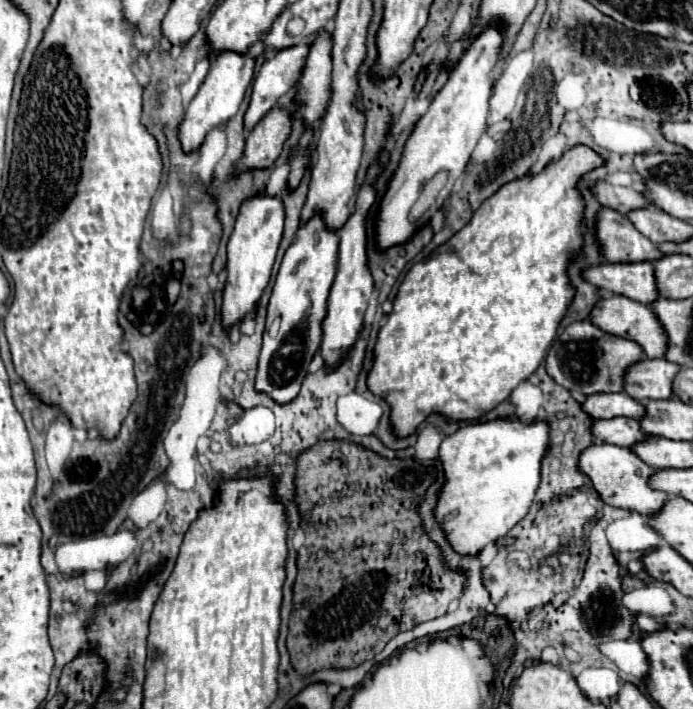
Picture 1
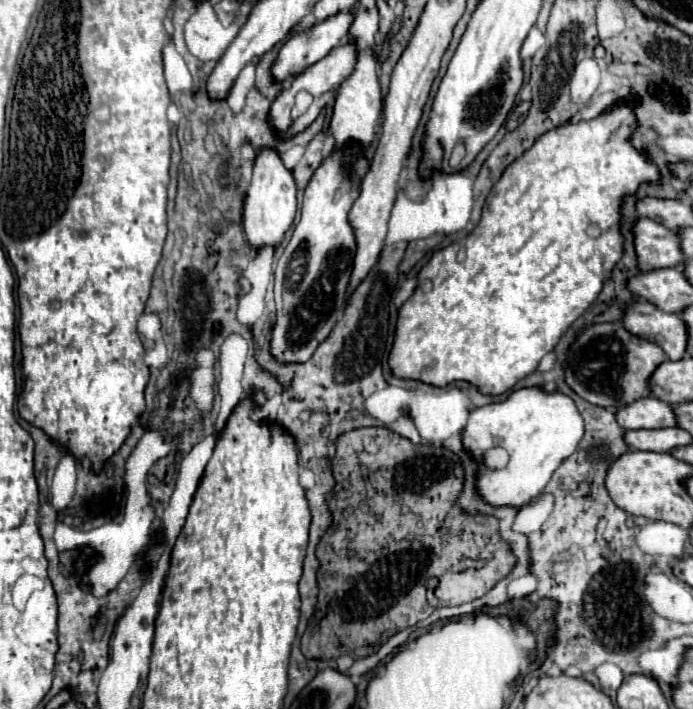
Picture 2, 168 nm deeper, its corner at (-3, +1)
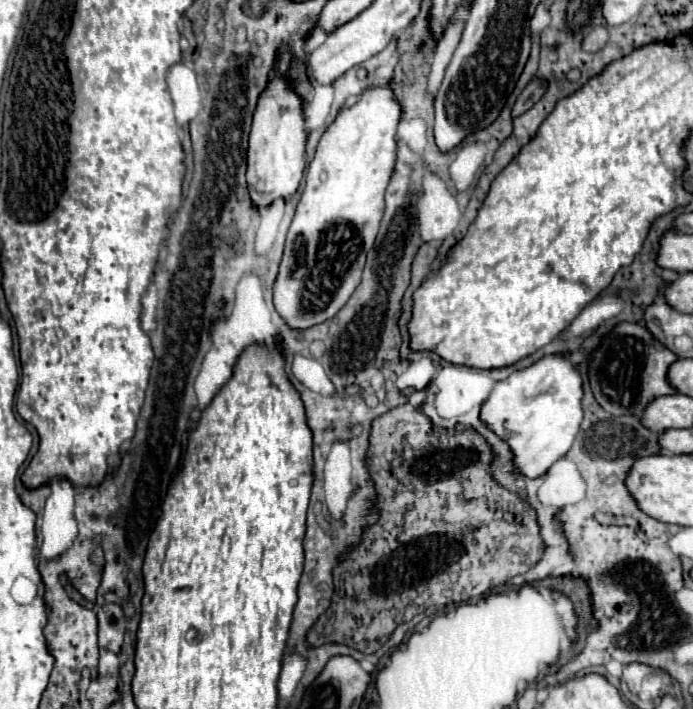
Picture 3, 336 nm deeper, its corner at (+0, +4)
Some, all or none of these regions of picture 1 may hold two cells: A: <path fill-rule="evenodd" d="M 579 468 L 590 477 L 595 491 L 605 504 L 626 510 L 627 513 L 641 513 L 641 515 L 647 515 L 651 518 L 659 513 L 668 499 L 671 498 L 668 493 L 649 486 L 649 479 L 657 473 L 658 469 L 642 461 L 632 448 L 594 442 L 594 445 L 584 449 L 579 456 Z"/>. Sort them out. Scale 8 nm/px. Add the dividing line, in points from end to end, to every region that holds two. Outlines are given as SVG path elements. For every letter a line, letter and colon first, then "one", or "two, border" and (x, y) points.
A: one

